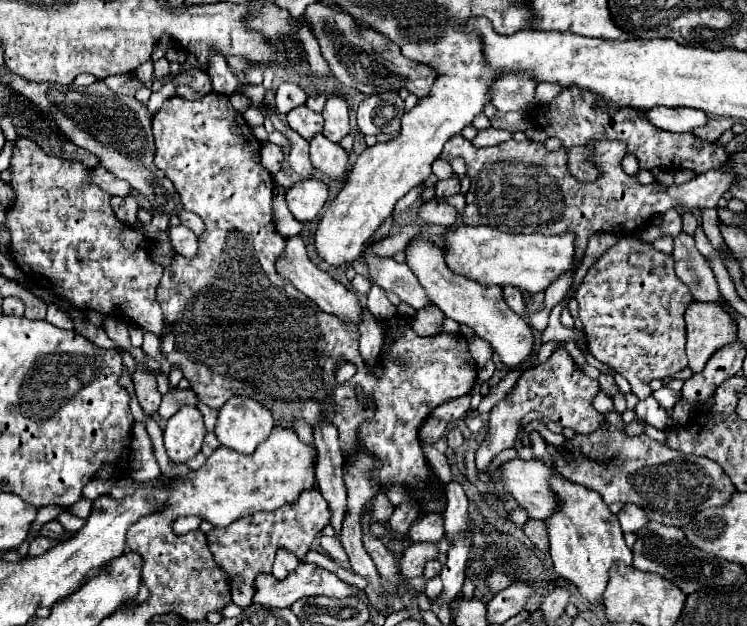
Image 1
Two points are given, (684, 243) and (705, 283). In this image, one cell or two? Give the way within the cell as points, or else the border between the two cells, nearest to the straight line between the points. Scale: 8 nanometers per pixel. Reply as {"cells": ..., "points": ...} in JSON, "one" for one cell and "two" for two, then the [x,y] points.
{"cells":"one","points":[[697,262]]}

